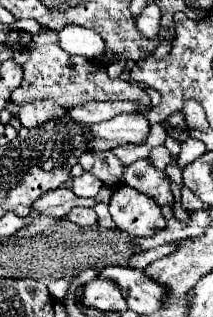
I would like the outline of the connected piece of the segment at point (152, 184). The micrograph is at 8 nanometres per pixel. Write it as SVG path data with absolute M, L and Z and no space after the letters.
M138 160L124 168L124 184L150 196L158 206L174 206L176 198L166 172L158 170L150 160Z

